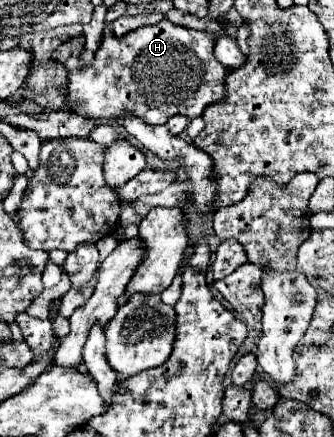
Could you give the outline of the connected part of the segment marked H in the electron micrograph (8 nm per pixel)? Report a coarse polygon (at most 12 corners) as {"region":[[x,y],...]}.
{"region":[[105,28],[89,66],[79,38],[65,108],[133,112],[151,126],[225,100],[215,34]]}

